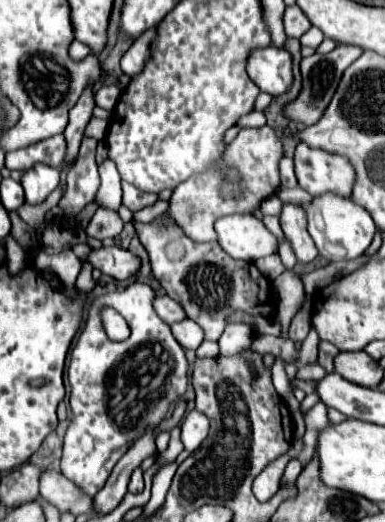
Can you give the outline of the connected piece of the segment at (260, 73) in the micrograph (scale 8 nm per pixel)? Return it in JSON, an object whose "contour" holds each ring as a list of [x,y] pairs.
{"contour":[[[265,47],[251,55],[247,73],[261,91],[277,97],[287,93],[293,85],[293,59],[285,49]]]}

